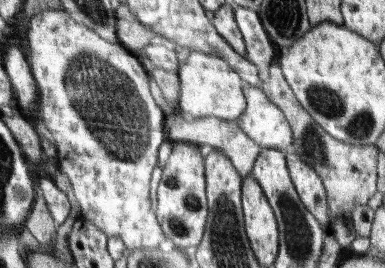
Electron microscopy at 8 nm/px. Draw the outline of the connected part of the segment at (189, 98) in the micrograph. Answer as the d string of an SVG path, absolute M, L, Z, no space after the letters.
M192 51L178 69L180 97L177 109L189 119L215 117L221 120L237 120L246 112L248 101L242 77L222 56Z

